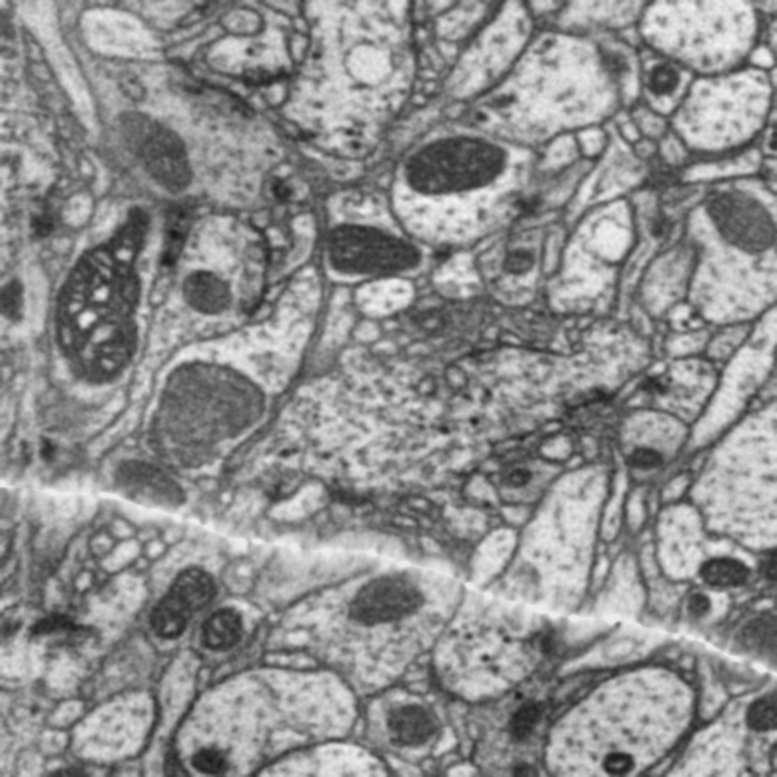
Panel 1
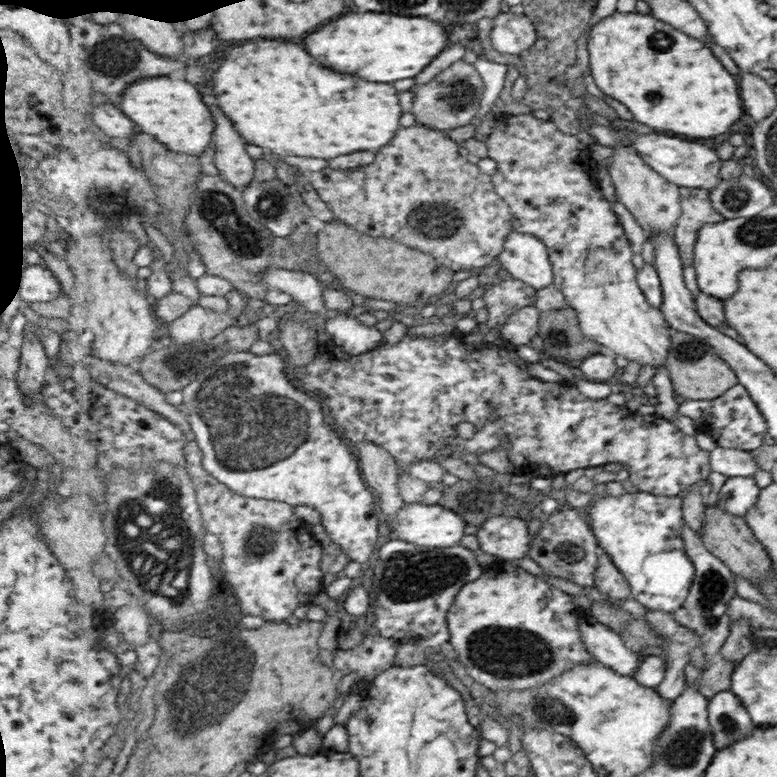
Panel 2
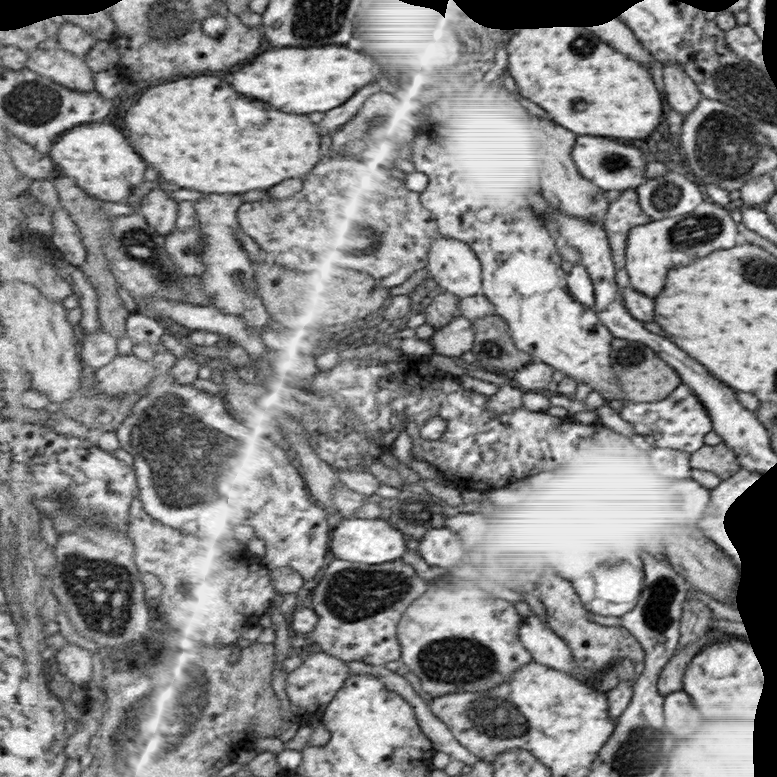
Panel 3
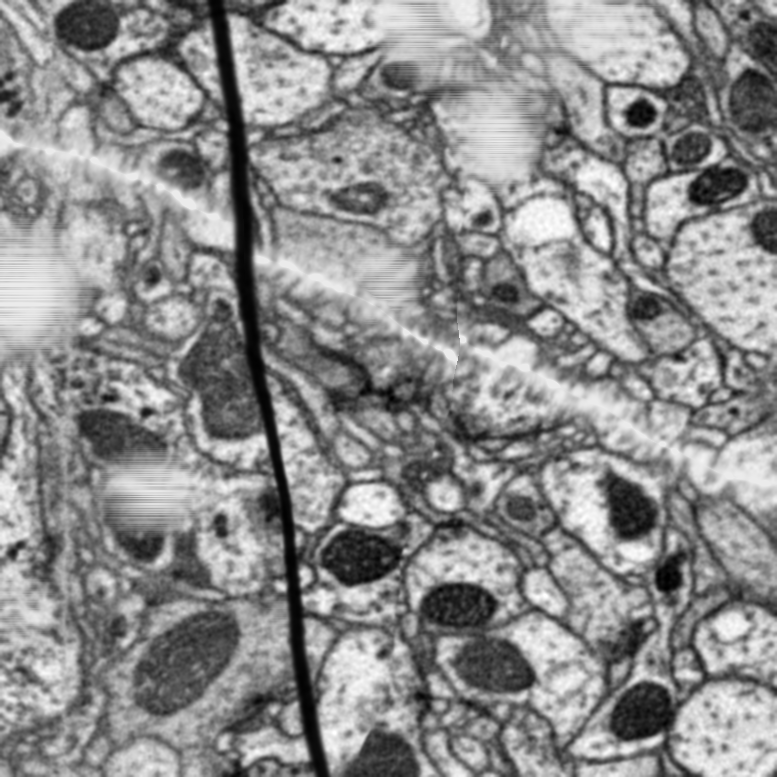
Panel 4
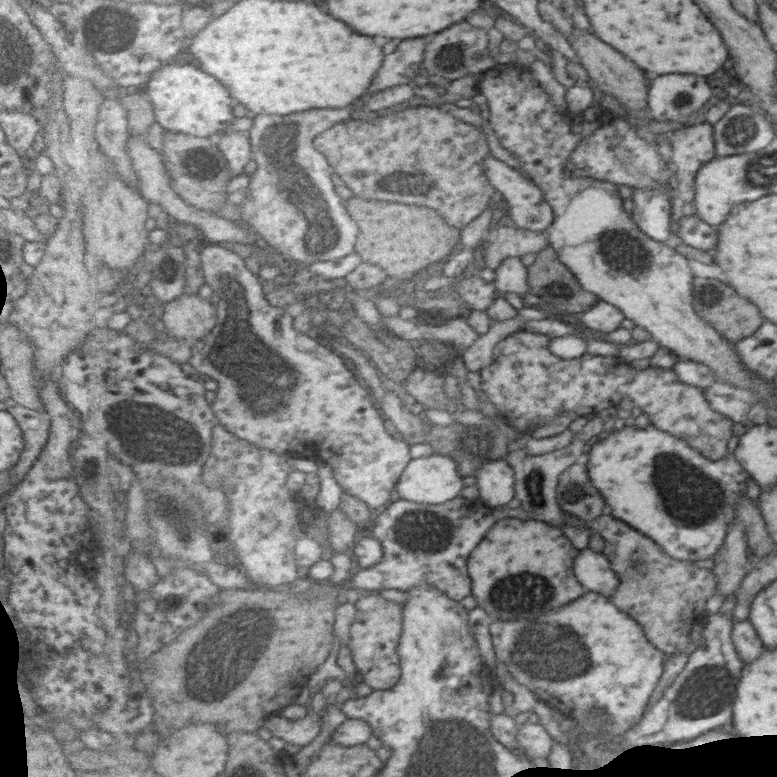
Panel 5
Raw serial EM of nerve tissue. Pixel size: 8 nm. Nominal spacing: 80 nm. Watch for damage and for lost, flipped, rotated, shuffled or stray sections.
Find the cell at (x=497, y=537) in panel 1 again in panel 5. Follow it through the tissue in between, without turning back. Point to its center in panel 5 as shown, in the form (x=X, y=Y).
(x=529, y=209)

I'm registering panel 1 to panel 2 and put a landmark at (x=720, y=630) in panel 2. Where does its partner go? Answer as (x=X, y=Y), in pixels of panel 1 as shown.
(x=658, y=179)

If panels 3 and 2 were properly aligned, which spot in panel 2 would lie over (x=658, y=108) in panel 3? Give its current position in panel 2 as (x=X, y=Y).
(x=731, y=106)

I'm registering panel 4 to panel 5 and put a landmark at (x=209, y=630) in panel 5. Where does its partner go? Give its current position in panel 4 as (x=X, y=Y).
(x=163, y=639)

